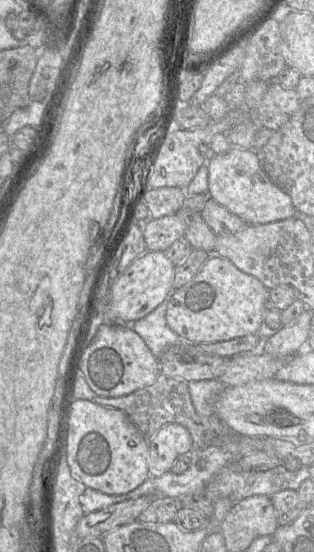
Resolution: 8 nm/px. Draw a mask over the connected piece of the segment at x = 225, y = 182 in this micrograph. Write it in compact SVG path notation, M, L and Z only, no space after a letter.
M232 147L224 154L211 157L206 163L208 166L209 197L239 216L247 224L258 225L296 217L297 210L291 197L271 181L263 170L255 150Z

